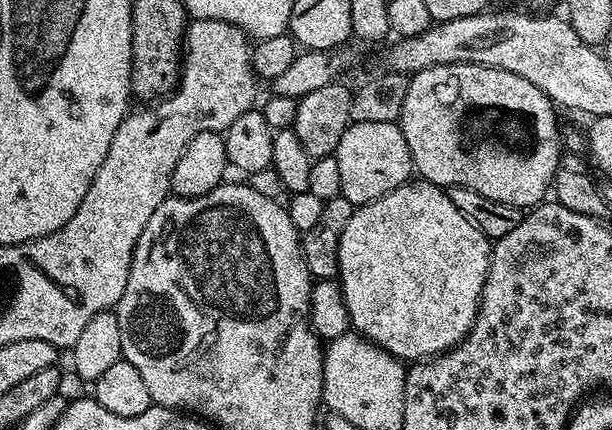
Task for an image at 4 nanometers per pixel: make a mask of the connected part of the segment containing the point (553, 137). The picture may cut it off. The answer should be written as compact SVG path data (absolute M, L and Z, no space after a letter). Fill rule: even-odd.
M441 64L433 68L425 68L421 72L410 75L407 83L407 91L405 92L405 104L401 108L401 116L397 123L400 132L405 136L405 144L409 144L409 152L411 153L411 164L414 173L418 175L424 182L431 182L434 186L460 186L461 188L469 188L473 192L481 192L481 196L489 196L489 200L501 200L501 204L513 204L520 208L534 208L548 197L549 191L552 189L555 174L559 171L561 159L559 159L559 122L555 119L557 107L555 103L549 100L549 96L545 96L545 92L541 92L541 88L537 88L534 84L529 84L529 80L521 80L521 76L513 76L513 72L505 72L501 68L485 68L477 64Z

